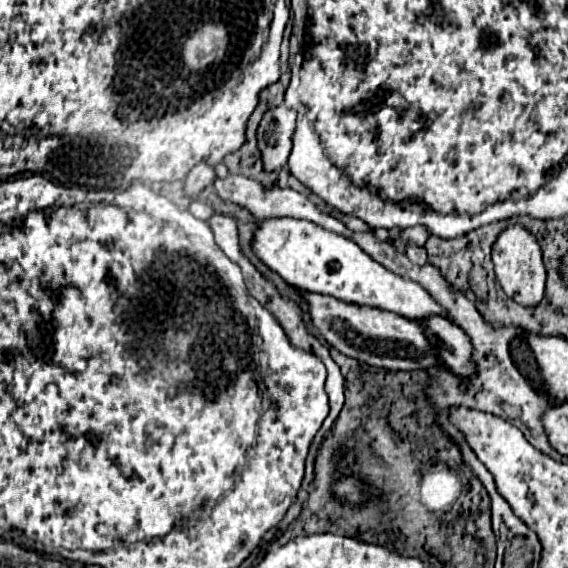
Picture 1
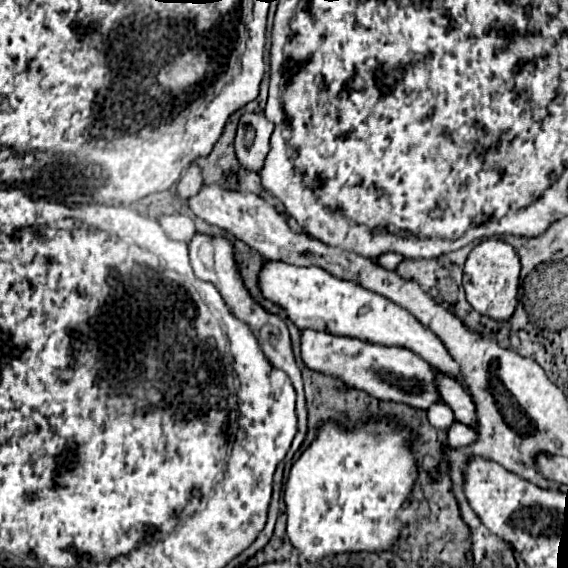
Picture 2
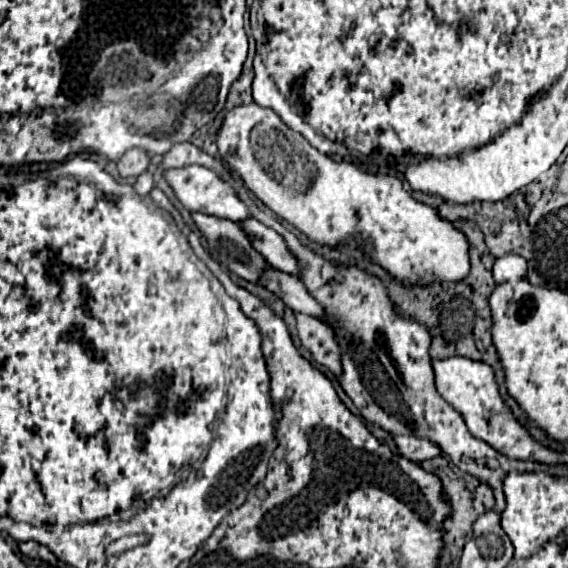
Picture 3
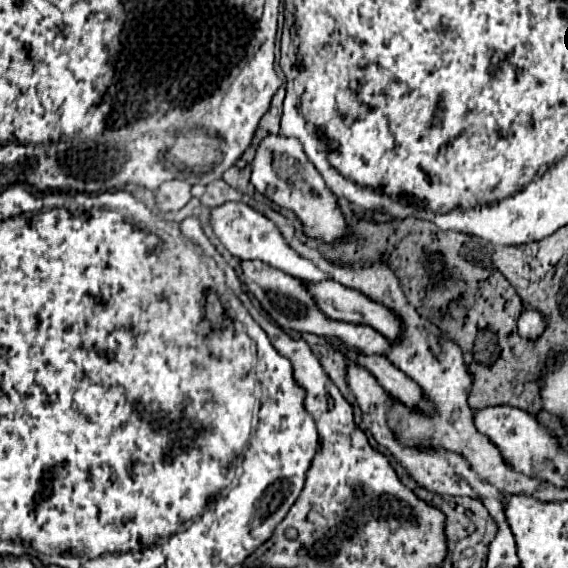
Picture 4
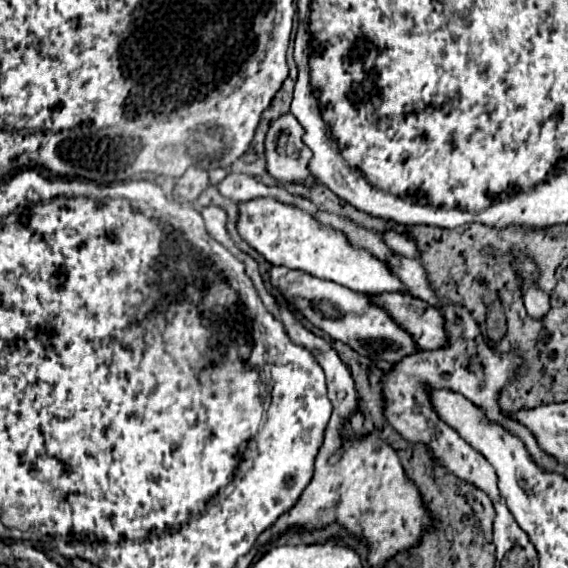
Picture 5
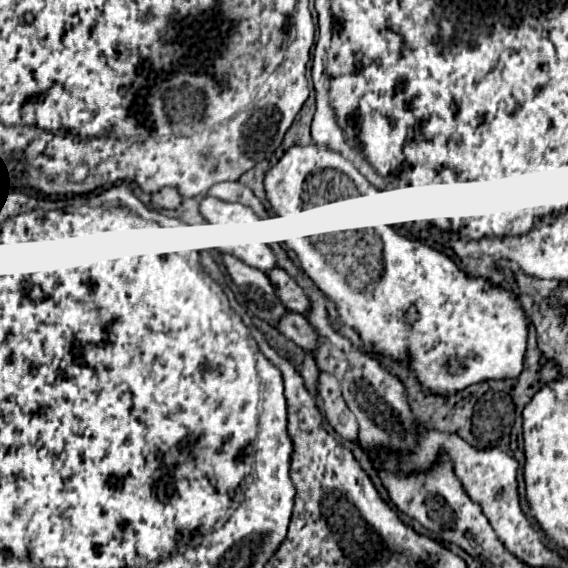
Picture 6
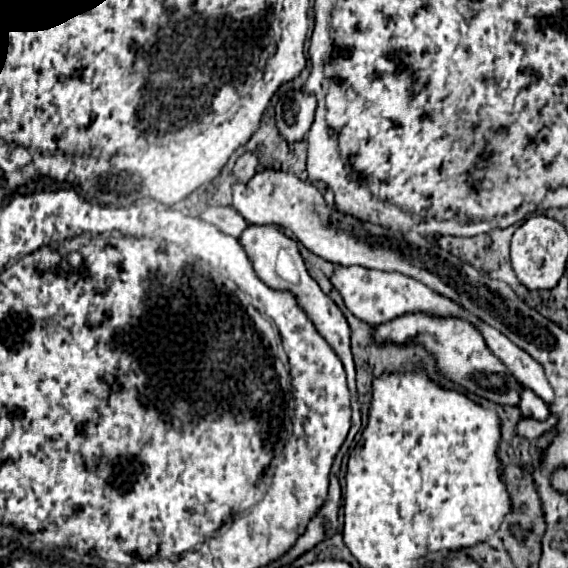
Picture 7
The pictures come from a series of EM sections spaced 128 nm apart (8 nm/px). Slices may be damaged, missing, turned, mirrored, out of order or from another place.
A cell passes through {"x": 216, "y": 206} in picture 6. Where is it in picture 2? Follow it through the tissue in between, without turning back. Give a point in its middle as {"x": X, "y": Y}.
{"x": 314, "y": 300}

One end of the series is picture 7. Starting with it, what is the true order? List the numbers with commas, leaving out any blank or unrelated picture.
7, 2, 1, 5, 4, 3, 6

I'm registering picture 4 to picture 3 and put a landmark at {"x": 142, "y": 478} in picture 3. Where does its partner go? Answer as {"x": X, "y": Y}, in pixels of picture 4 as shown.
{"x": 161, "y": 512}

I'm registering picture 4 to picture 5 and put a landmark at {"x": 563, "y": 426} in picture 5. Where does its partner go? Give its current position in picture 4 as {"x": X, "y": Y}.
{"x": 556, "y": 430}

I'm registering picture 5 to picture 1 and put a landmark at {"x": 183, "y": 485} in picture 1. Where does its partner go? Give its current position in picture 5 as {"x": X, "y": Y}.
{"x": 189, "y": 477}

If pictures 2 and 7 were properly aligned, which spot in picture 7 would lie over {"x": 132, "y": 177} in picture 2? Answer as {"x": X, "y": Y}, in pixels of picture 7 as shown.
{"x": 172, "y": 179}

